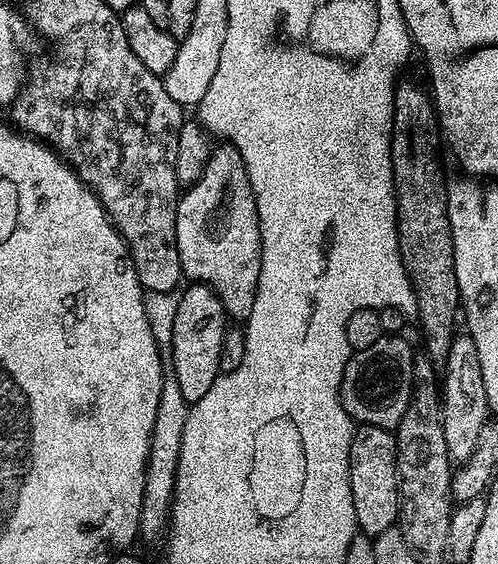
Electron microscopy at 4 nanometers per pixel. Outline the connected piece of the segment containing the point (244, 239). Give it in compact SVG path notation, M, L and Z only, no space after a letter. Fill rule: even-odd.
M230 145L220 147L212 150L199 180L179 196L175 244L184 276L211 287L232 320L246 321L261 277L259 214L241 153Z

